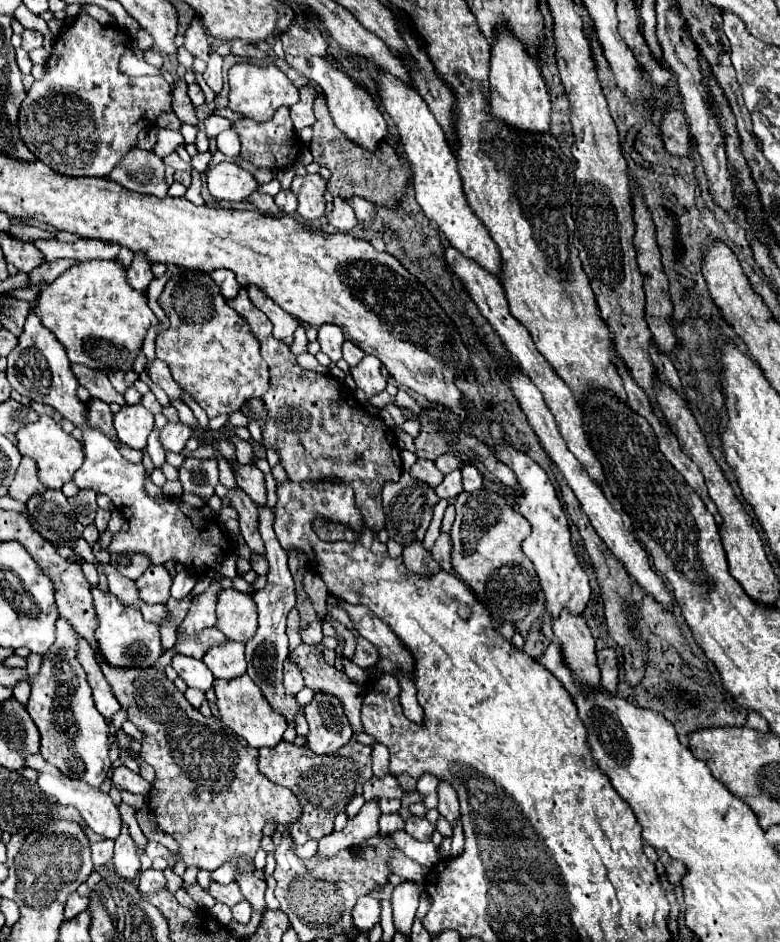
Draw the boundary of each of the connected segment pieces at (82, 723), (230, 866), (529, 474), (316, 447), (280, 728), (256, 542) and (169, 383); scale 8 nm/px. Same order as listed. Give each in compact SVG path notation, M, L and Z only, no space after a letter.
M66 619L56 621L56 643L44 653L40 671L30 679L32 697L28 701L28 713L40 729L42 747L40 753L52 765L56 765L64 775L78 777L92 787L100 787L110 769L108 759L108 735L110 727L106 719L98 713L92 689L86 681L86 671L76 659L78 633Z
M238 861L224 863L224 865L218 867L216 871L212 871L212 881L220 883L220 885L228 885L228 883L232 883L232 875L236 875L236 867L240 867Z
M494 423L492 427L492 437L496 441L496 457L502 463L508 463L512 471L518 475L518 483L522 489L522 497L516 497L518 511L530 521L532 533L522 541L522 551L526 557L534 563L534 569L540 579L540 587L544 593L544 605L546 611L556 619L562 611L568 611L570 615L582 615L588 599L590 599L590 585L588 585L588 575L580 567L574 551L572 551L572 541L570 541L570 529L568 529L568 517L562 511L562 505L556 497L556 489L550 483L548 475L542 471L542 467L532 461L526 453L520 453L512 447L506 445L504 433L500 433L500 425Z
M242 289L234 299L230 299L228 305L250 325L254 337L260 343L260 355L270 367L270 389L262 395L264 407L268 411L268 417L260 423L262 425L262 447L274 449L280 455L280 463L292 481L302 483L302 481L318 481L318 479L336 479L336 481L348 483L354 489L356 507L360 509L364 527L374 533L384 529L380 491L386 481L398 481L402 475L402 457L400 457L400 449L396 445L394 429L388 429L386 423L378 415L364 411L362 405L356 403L354 393L350 389L346 393L344 385L340 387L340 383L336 379L332 379L330 375L300 369L300 365L296 363L296 357L290 353L290 347L272 335L270 319L252 305L246 289Z
M248 675L240 677L240 679L232 679L232 681L224 681L224 679L216 679L214 683L214 691L216 691L216 705L220 709L220 719L242 739L248 741L250 747L274 747L276 743L280 743L284 731L286 731L286 723L284 719L280 719L280 715L272 713L270 703L264 699L260 687L256 687L252 683L252 679Z
M216 485L216 495L230 499L230 503L240 513L240 531L242 531L242 537L248 543L250 551L258 553L258 555L264 555L264 541L262 541L260 531L258 531L258 509L248 499L248 495L244 495L240 489L230 491L224 485Z
M154 359L152 363L148 363L146 371L148 371L148 377L166 391L168 397L180 397L182 395L182 387L176 385L176 381L172 379L170 369L168 369L168 365L164 361Z

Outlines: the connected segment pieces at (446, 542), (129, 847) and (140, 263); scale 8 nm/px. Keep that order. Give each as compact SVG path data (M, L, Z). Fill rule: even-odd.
M442 533L434 547L432 547L432 557L438 561L438 565L442 567L442 571L452 571L452 565L450 565L450 539L448 539L448 533Z
M124 823L124 831L120 833L120 837L116 839L116 847L114 847L114 869L122 879L134 881L136 875L140 873L140 859L136 853L136 845L126 829Z
M142 255L134 257L134 261L132 261L130 269L126 271L126 275L128 275L128 283L130 283L136 291L140 291L140 293L146 293L150 281L154 279L154 275L152 275L152 271L150 271L150 263L148 263Z

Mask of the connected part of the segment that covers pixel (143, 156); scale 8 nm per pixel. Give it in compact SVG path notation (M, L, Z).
M132 147L124 159L108 175L110 181L126 187L128 191L166 197L168 185L164 181L164 163L152 151Z

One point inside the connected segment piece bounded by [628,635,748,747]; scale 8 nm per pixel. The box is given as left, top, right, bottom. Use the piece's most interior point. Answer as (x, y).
(666, 670)

